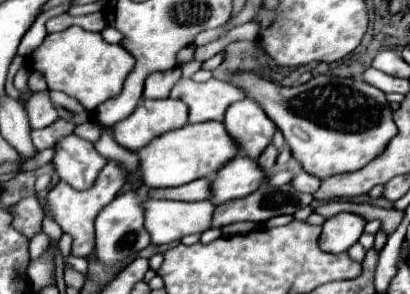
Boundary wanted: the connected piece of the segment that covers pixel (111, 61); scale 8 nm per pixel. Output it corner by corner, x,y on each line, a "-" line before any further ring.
69,27
61,33
49,33
29,55
29,67
43,73
49,89
63,91
69,97
75,97
87,111
95,111
101,103
105,103
105,99
115,97
121,91
129,71
135,67
135,61
121,45
107,43
101,33

